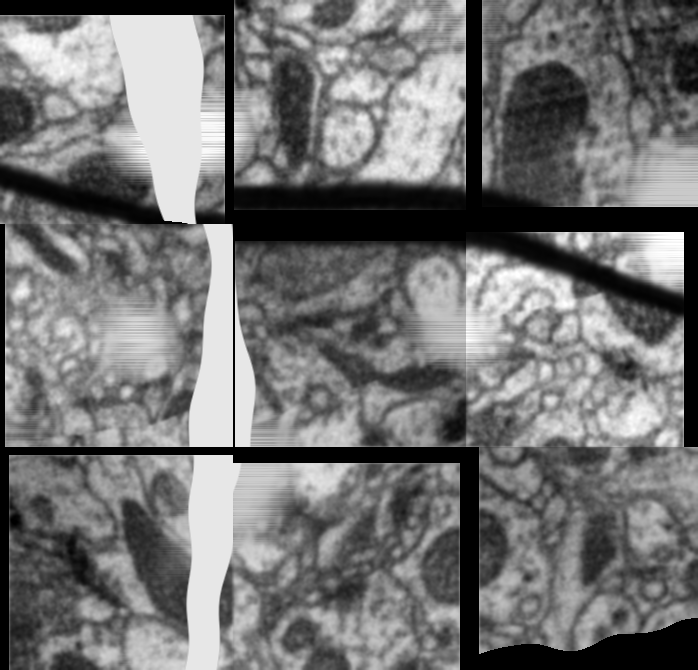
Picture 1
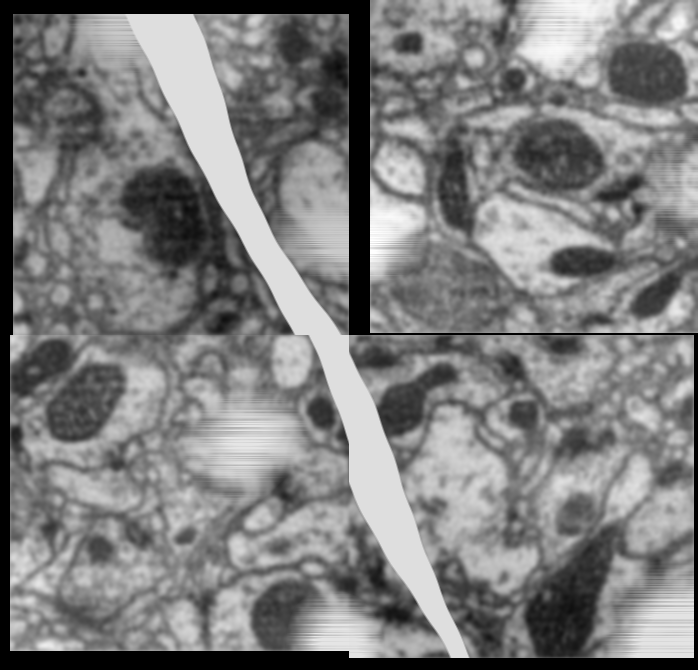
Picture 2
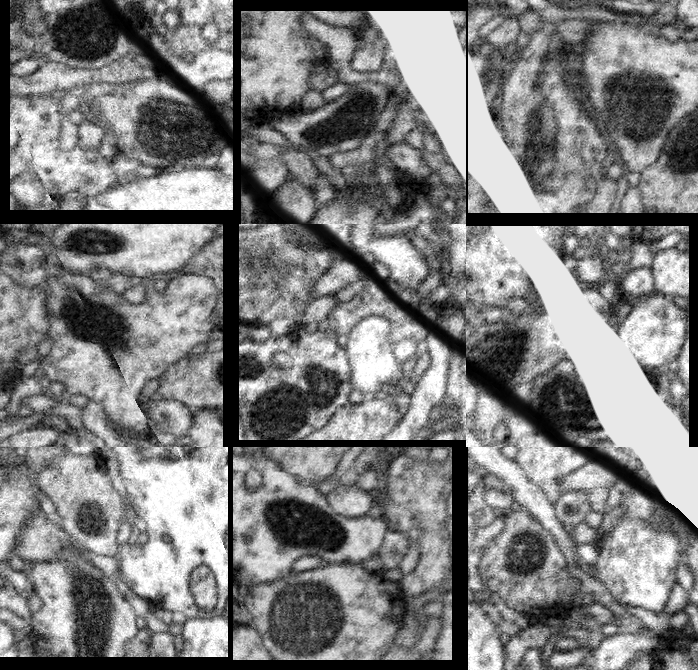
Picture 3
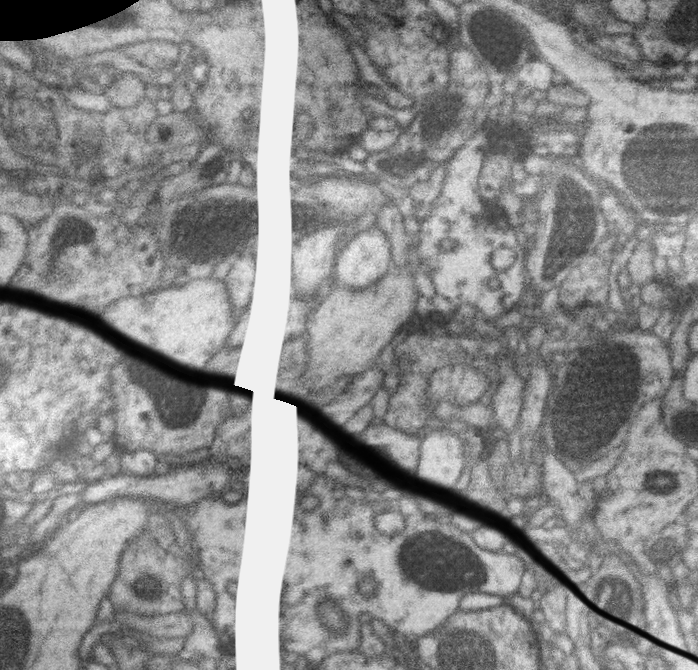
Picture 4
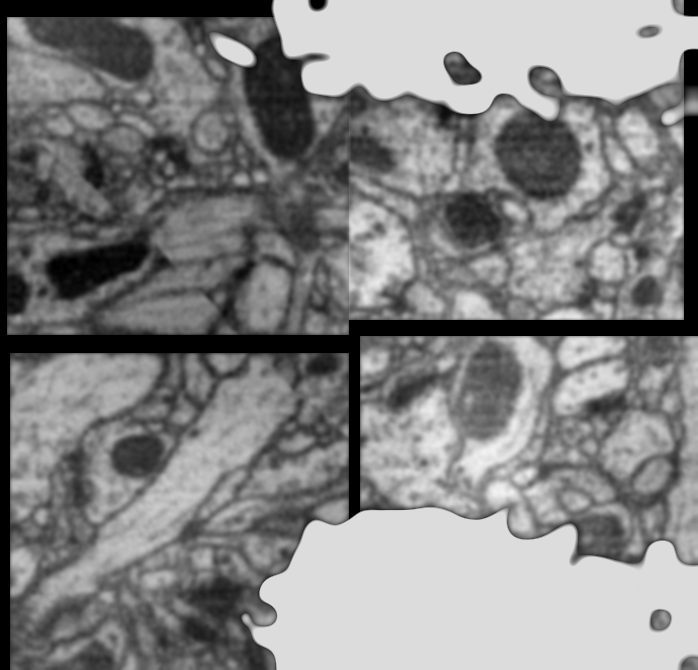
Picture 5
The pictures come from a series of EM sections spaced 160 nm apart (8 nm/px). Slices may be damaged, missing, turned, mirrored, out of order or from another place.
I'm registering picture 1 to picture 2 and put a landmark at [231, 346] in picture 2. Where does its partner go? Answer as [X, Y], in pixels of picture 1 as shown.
[485, 267]

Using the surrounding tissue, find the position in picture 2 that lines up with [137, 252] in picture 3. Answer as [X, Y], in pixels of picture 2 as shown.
[570, 272]

